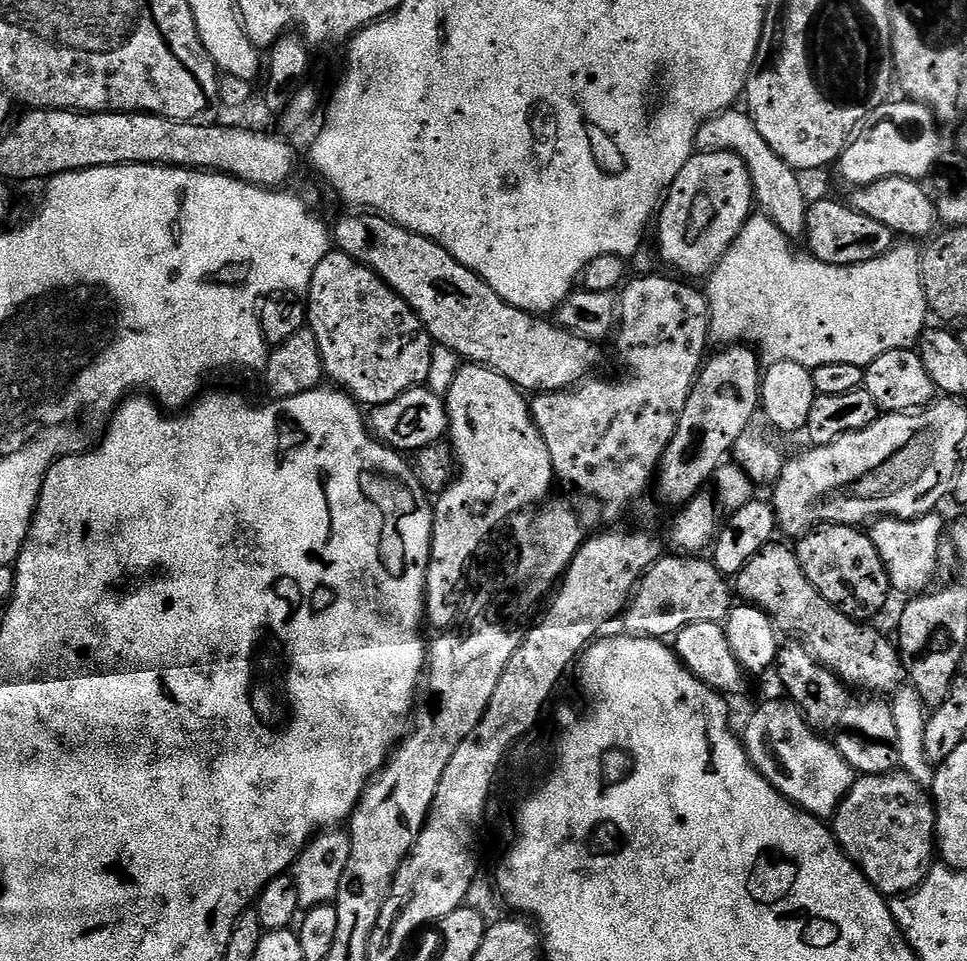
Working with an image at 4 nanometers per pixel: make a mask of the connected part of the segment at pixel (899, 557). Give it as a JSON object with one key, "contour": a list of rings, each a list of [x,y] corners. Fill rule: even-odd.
{"contour":[[[940,514],[919,516],[917,520],[880,518],[871,525],[870,535],[888,571],[888,582],[893,589],[912,598],[929,589],[928,582],[936,572],[940,560],[940,539],[945,539],[946,524]]]}

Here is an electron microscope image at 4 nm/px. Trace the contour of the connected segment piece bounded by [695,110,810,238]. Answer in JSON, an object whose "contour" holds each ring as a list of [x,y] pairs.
{"contour":[[[736,111],[719,112],[706,120],[696,135],[695,151],[733,152],[734,155],[740,156],[752,179],[752,194],[759,211],[770,217],[778,226],[778,230],[785,232],[789,238],[803,237],[810,200],[809,197],[804,197],[804,188],[800,185],[801,177],[796,169],[782,162],[782,158],[778,158],[778,154],[770,150],[766,138],[758,134],[758,126],[754,126],[747,111]]]}

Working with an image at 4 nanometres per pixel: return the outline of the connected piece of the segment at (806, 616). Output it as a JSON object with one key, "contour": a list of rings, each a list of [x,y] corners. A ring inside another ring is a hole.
{"contour":[[[773,542],[767,544],[758,554],[754,554],[754,558],[750,558],[750,562],[746,562],[744,569],[734,577],[734,592],[741,601],[761,608],[775,622],[781,633],[789,632],[793,641],[805,644],[818,663],[826,666],[853,689],[861,688],[864,691],[861,693],[864,694],[891,694],[899,692],[905,683],[904,663],[900,660],[900,649],[894,643],[893,637],[891,640],[890,637],[883,636],[878,629],[871,628],[871,623],[851,620],[849,616],[842,614],[842,610],[830,606],[830,602],[826,602],[826,598],[818,594],[810,578],[806,578],[791,547]]]}

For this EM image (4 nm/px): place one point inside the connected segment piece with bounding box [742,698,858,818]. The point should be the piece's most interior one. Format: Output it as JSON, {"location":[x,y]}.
{"location":[803,765]}

